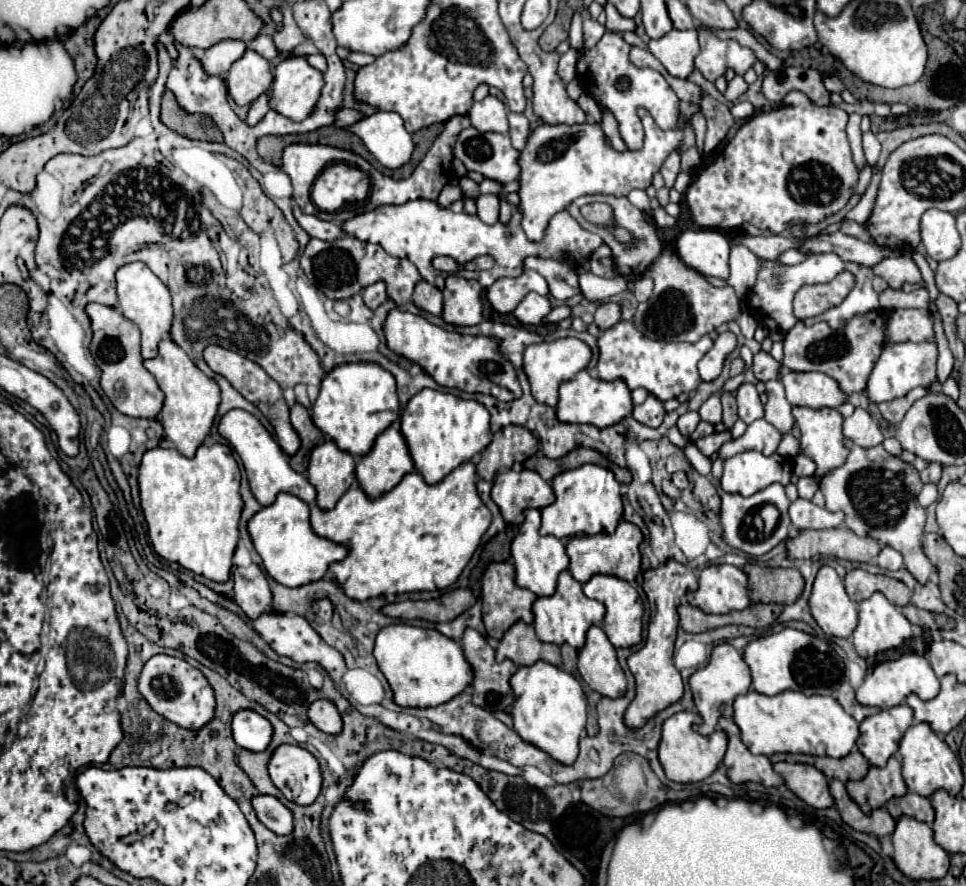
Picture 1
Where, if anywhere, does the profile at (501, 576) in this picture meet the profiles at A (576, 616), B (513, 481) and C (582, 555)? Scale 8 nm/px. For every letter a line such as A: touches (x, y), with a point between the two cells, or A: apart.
A: touches (532, 610)
B: apart
C: apart

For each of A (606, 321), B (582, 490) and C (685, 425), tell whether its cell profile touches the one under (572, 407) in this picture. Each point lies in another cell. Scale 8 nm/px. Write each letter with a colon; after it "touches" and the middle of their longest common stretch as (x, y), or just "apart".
A: apart
B: apart
C: apart

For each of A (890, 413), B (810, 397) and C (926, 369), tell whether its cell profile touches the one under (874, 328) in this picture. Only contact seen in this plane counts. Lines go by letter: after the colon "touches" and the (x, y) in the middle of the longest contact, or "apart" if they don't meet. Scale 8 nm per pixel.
A: apart
B: touches (819, 372)
C: touches (872, 368)

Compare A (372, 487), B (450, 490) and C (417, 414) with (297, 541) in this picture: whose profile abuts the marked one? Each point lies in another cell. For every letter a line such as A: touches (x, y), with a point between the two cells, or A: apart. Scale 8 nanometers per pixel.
A: apart
B: touches (326, 538)
C: apart

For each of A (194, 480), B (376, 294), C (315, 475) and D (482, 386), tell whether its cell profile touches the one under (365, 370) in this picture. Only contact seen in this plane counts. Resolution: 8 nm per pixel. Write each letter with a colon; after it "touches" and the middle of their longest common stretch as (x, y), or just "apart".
A: apart
B: apart
C: touches (341, 448)
D: apart

